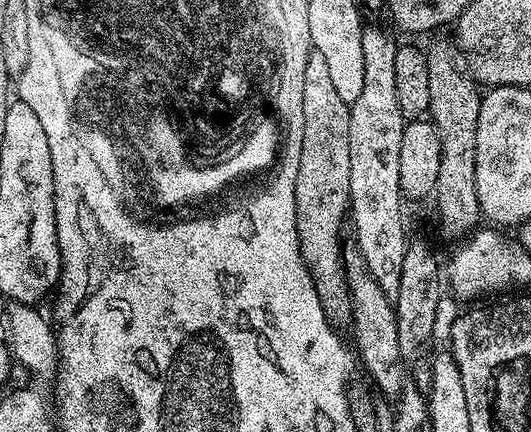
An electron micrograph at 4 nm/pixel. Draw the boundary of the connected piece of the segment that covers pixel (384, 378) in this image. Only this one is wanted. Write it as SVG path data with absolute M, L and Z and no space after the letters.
M347 245L343 248L343 268L347 270L347 284L351 294L350 328L355 329L355 343L361 367L371 374L370 382L377 388L378 394L388 400L398 400L408 382L409 373L401 353L401 344L397 342L397 317L392 298L385 294L381 285L367 272L365 257L361 257L358 247Z

